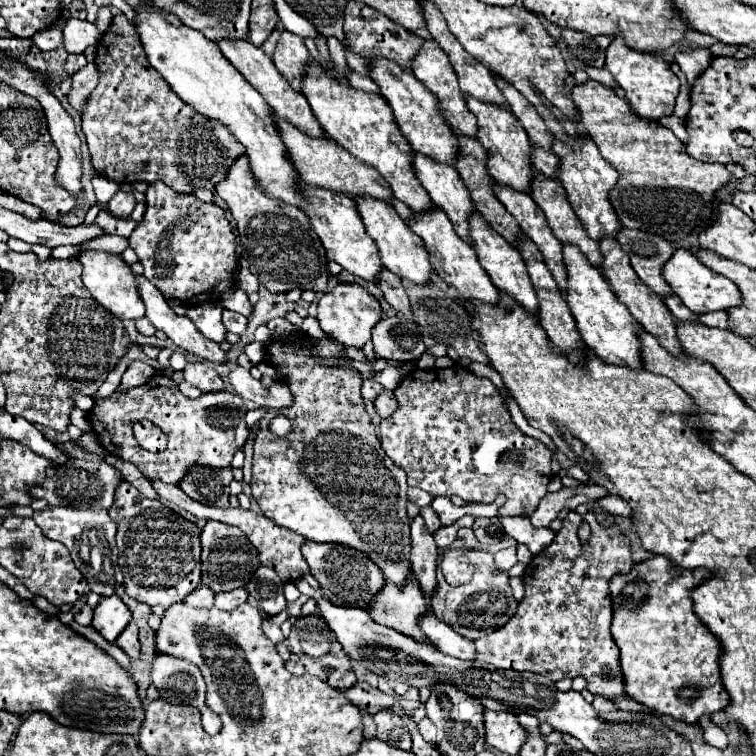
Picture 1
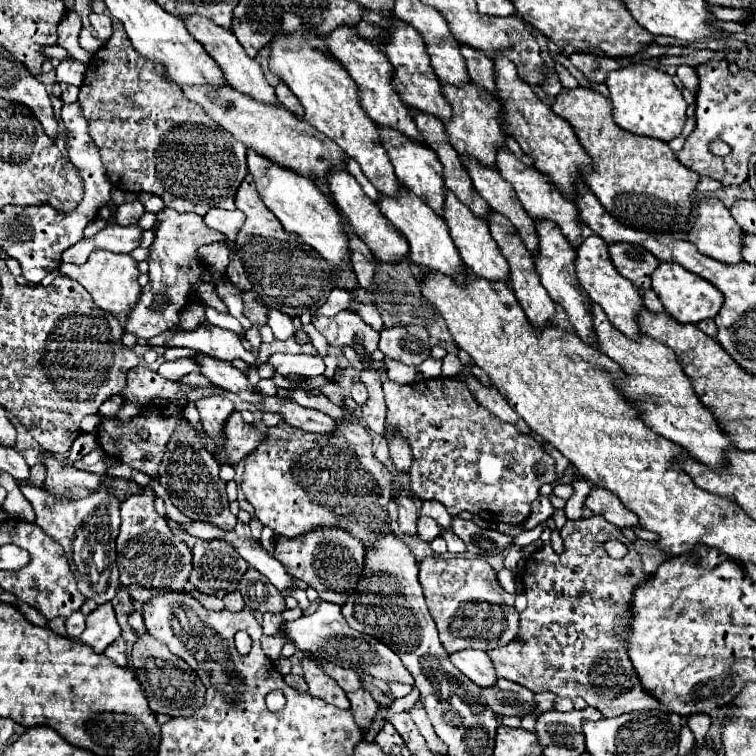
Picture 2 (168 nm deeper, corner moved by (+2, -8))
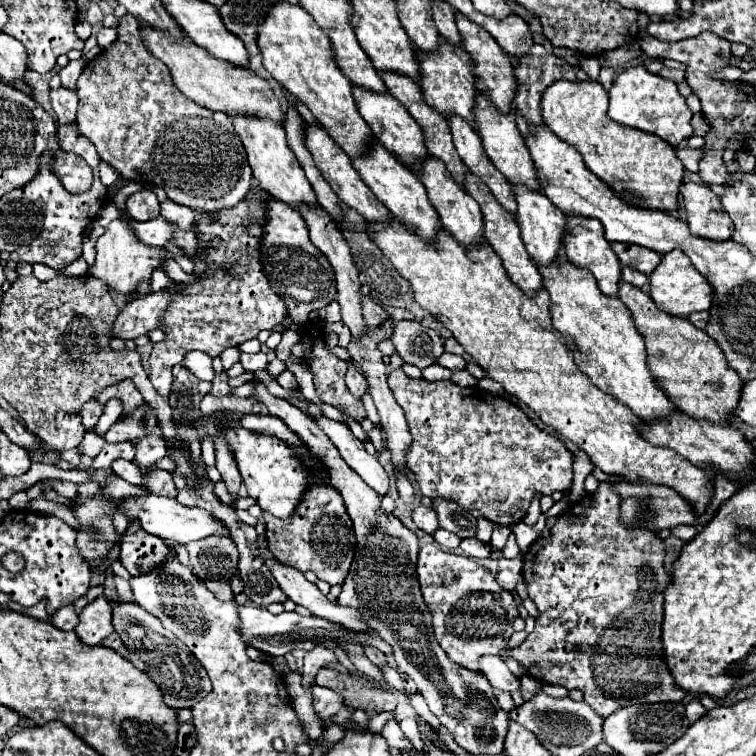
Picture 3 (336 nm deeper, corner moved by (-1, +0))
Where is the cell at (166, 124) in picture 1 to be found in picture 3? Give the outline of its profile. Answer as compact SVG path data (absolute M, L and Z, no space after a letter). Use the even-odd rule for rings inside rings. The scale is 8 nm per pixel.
M121 30L119 34L119 40L103 50L99 56L95 56L89 66L83 70L81 78L77 80L77 98L79 98L79 108L77 108L77 126L79 126L79 132L97 148L97 154L101 160L105 160L107 164L111 164L123 178L127 180L133 180L133 182L139 182L139 184L157 184L161 186L167 196L177 202L177 204L183 204L183 206L189 206L193 210L203 210L203 212L217 212L221 208L229 208L229 206L235 206L239 200L245 198L245 194L249 192L251 188L251 182L253 182L253 176L251 176L251 166L247 162L247 154L245 154L245 148L241 146L241 140L237 136L237 132L233 130L233 124L231 124L231 118L227 114L221 114L221 112L213 112L209 108L203 108L203 106L197 106L193 100L185 98L175 86L173 86L173 78L171 78L171 72L169 68L157 60L141 42L141 36L139 32L131 34L131 32L125 32Z

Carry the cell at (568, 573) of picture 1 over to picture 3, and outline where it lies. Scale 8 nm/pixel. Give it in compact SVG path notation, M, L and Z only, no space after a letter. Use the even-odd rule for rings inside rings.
M601 482L599 488L593 492L593 494L585 494L581 500L577 502L571 502L557 518L555 526L551 528L551 536L549 538L539 538L537 542L533 542L533 548L529 548L529 552L523 556L523 580L529 588L529 598L535 602L535 606L539 608L539 616L537 616L537 626L535 630L527 636L527 640L509 650L509 654L527 670L529 676L533 676L535 680L539 682L545 682L545 684L557 684L557 686L563 686L567 690L581 690L583 692L583 698L585 702L601 716L601 718L607 718L611 716L615 710L619 708L627 708L627 706L633 706L633 704L655 704L655 702L681 702L687 692L683 688L679 688L669 672L669 668L623 668L623 664L631 664L633 662L633 656L643 656L643 658L649 658L649 656L657 656L663 660L663 642L661 642L661 624L663 624L663 592L665 588L669 586L671 582L671 576L665 572L663 568L663 560L665 560L665 542L659 540L659 534L655 528L647 528L647 526L641 526L641 524L633 524L633 526L627 526L621 522L621 498L619 498L619 492L615 490L615 486L611 482Z

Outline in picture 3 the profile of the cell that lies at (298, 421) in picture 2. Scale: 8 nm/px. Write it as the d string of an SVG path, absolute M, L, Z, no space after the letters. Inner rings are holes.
M321 416L315 422L317 422L317 426L321 426L321 430L325 430L325 434L331 438L335 448L339 450L341 458L363 478L363 482L369 488L373 488L379 496L385 496L389 492L387 472L383 470L383 466L379 464L379 460L375 456L367 454L363 442L359 442L353 436L349 426L341 424L341 422L333 422L327 416Z

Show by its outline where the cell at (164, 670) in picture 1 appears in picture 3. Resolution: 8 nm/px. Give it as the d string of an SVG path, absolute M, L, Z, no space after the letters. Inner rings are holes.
M117 598L109 602L113 608L113 628L129 650L127 660L131 660L159 686L167 706L175 710L193 708L199 700L203 700L211 692L211 680L201 662L189 652L185 644L181 644L179 638L175 638L169 630L163 628L159 618L143 610L135 600L125 602Z

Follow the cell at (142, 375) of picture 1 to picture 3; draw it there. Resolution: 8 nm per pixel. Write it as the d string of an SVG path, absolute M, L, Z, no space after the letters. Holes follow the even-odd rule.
M89 400L85 406L81 406L81 408L77 410L79 416L81 416L81 420L83 420L83 428L85 428L85 430L97 432L95 426L97 426L97 420L99 420L103 408L105 408L103 404L99 404L99 402L95 402L95 400Z

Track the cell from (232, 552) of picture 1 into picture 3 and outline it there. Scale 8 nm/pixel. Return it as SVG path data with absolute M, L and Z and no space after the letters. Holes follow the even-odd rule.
M207 536L199 542L189 542L187 552L197 578L201 580L231 580L237 572L239 552L227 536Z

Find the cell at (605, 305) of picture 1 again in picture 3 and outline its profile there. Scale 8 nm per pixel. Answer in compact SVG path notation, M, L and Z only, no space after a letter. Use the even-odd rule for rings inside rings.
M511 184L513 188L513 196L517 202L517 212L515 212L515 220L517 226L521 230L521 240L529 252L529 256L535 260L537 266L545 266L549 262L555 260L557 252L561 250L561 236L565 234L565 214L561 210L557 210L557 206L553 206L553 202L549 202L549 198L545 198L545 194L541 194L539 190L531 190L523 184Z

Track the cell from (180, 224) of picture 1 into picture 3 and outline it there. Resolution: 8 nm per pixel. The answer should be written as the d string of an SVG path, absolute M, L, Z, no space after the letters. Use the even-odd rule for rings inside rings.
M161 290L151 296L141 296L129 302L117 316L113 324L113 338L133 340L157 328L161 314L169 306L169 292Z

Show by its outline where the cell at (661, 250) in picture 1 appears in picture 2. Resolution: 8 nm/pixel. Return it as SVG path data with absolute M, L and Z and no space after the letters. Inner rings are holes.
M616 242L610 246L610 258L616 270L638 290L650 290L650 276L660 264L660 260L652 252L638 244Z

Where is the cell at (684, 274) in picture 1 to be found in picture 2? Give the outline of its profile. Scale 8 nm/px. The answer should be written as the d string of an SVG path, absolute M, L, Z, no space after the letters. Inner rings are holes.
M662 262L654 274L652 274L652 290L660 296L666 312L670 316L674 316L674 320L678 322L700 322L700 320L706 320L706 318L714 318L722 304L724 304L724 294L714 286L710 284L708 280L688 272L686 268L682 268L680 264L668 264L668 262Z

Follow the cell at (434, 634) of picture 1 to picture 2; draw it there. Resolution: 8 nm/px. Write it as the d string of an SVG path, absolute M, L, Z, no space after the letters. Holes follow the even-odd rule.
M460 650L450 654L450 662L474 684L490 686L498 680L494 668L490 666L490 658L482 650Z

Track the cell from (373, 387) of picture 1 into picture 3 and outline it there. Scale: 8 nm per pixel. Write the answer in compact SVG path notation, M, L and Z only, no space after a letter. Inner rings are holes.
M349 364L349 368L347 368L347 376L345 376L345 384L347 384L347 388L349 388L349 392L353 394L353 396L363 396L365 394L365 390L367 390L367 386L365 386L365 378L363 378L363 374L353 366L353 364Z

